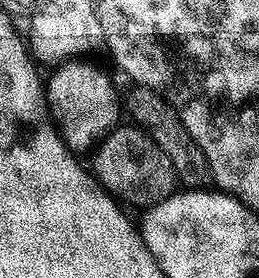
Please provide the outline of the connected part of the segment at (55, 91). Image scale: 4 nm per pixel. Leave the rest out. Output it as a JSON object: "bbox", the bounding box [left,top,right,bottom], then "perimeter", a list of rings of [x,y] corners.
{"bbox":[45,59,121,155],"perimeter":[[[72,59],[62,62],[54,70],[56,73],[45,81],[45,96],[51,120],[67,148],[76,155],[83,155],[86,149],[94,150],[116,128],[120,120],[119,109],[121,113],[121,97],[119,101],[110,79],[97,66],[89,65],[86,61],[88,60]]]}

